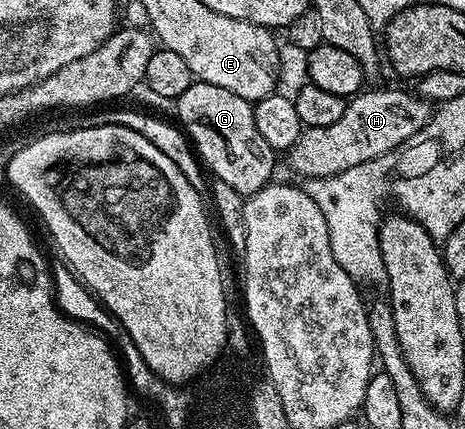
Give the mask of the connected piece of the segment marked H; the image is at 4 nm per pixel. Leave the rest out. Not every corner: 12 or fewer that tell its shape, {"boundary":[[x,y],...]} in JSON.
{"boundary":[[363,89],[289,150],[303,179],[398,149],[431,113],[406,90]]}

